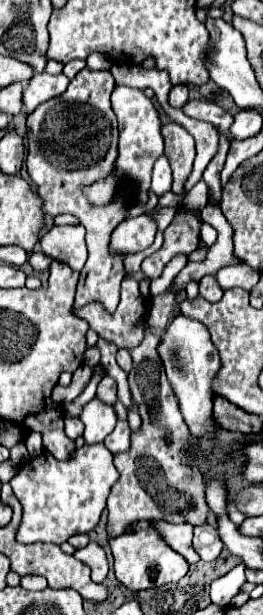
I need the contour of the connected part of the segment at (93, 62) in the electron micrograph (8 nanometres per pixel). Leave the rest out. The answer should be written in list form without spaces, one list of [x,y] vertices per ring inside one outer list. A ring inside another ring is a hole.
[[[90,54],[86,58],[86,68],[90,70],[110,70],[110,66],[112,66],[112,60],[104,54]]]

